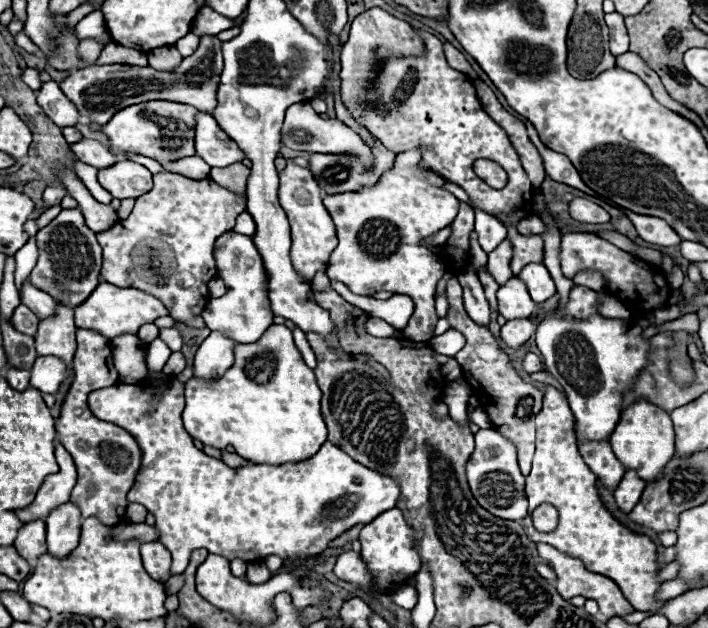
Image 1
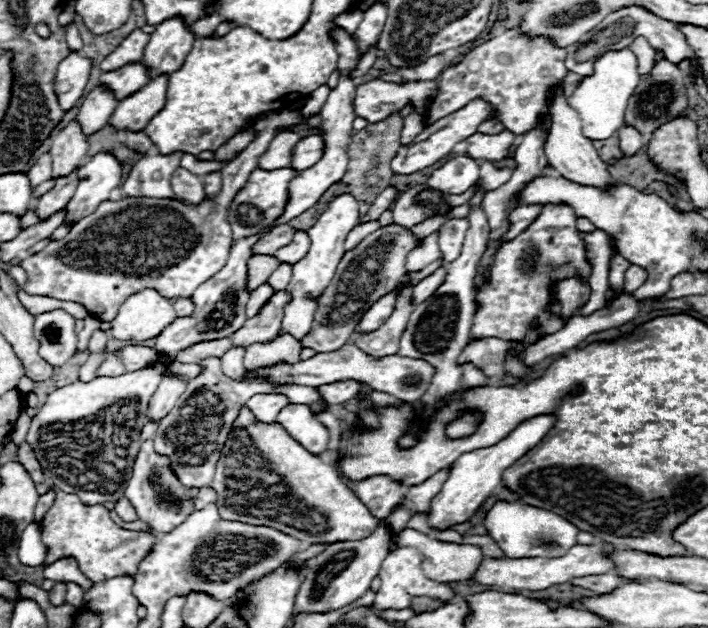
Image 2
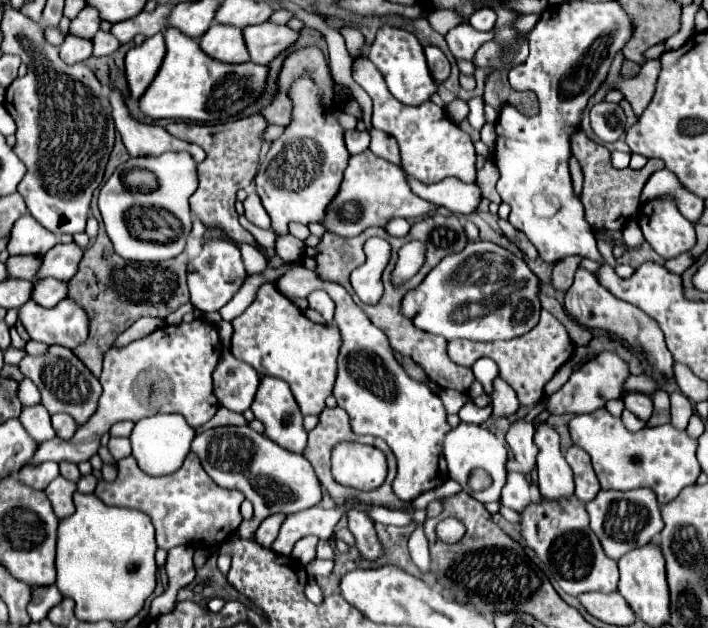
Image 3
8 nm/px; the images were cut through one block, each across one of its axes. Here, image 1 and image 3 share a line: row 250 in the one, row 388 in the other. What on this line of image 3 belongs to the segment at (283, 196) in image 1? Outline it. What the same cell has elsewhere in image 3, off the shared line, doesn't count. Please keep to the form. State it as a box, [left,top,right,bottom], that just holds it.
[232,282,342,414]

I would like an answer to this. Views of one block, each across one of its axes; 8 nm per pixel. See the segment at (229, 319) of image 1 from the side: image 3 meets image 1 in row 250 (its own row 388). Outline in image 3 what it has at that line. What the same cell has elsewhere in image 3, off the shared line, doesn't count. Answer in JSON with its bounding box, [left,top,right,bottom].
[212,348,260,412]

